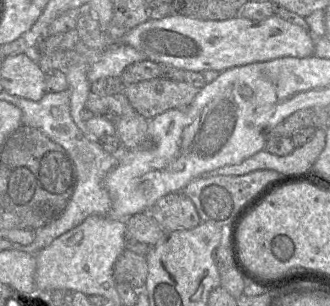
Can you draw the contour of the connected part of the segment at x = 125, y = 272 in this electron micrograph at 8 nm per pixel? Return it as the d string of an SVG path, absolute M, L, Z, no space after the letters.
M124 250L113 266L113 279L116 284L129 285L134 290L143 290L148 275L146 256Z

